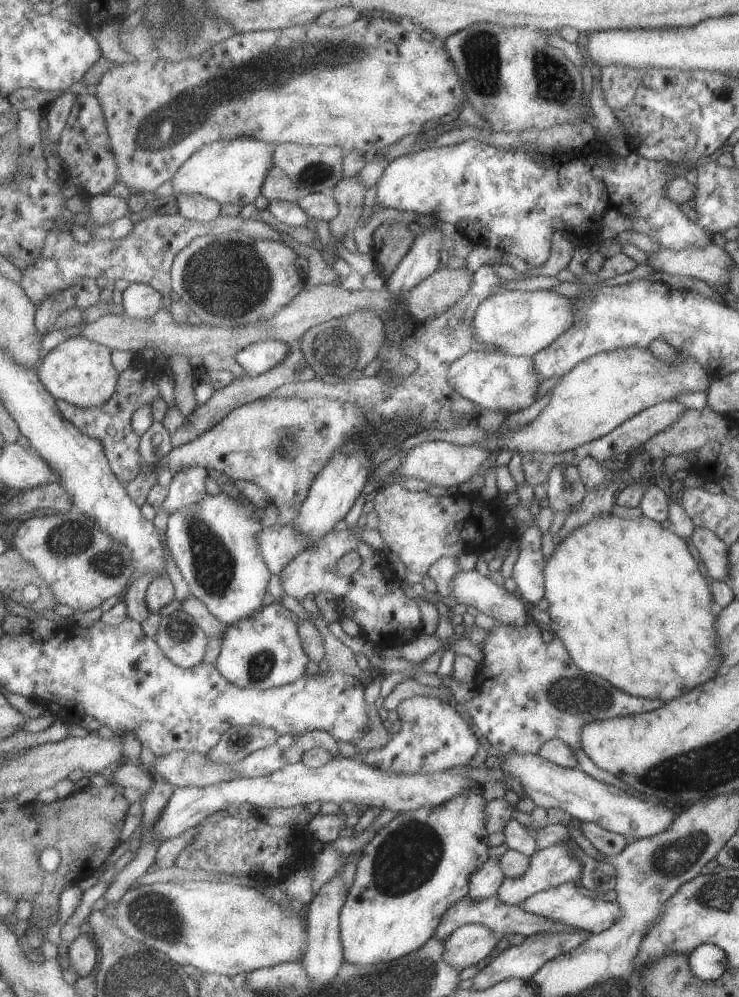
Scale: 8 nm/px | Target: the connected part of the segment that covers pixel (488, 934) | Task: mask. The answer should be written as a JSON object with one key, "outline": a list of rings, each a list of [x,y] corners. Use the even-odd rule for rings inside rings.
{"outline":[[[470,923],[460,927],[446,942],[446,960],[466,970],[488,958],[501,939],[501,935],[484,924]]]}

